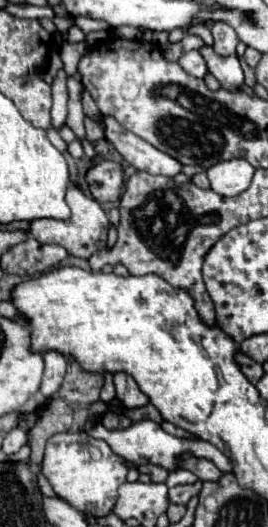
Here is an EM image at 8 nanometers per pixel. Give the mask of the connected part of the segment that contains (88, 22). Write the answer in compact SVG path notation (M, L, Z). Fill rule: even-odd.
M83 16L75 18L75 26L79 26L85 34L91 30L109 30L109 24L103 24L101 20L93 20L93 18L83 18Z

